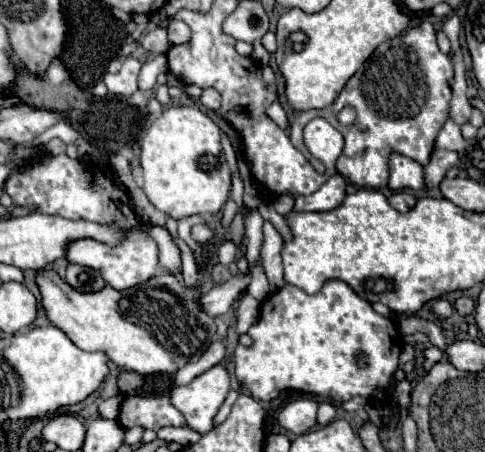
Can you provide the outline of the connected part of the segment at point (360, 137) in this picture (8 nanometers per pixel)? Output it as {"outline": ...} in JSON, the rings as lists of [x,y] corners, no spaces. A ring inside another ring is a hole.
{"outline":[[[421,22],[419,26],[407,30],[405,34],[391,38],[387,42],[383,42],[373,54],[371,58],[357,70],[357,74],[347,82],[347,86],[343,88],[343,92],[339,94],[339,98],[335,100],[333,106],[321,108],[321,110],[309,110],[309,112],[301,112],[295,116],[295,120],[291,122],[291,142],[293,146],[309,160],[309,164],[323,174],[323,164],[313,158],[309,154],[309,150],[303,144],[303,128],[309,120],[313,118],[325,118],[331,126],[335,126],[343,138],[345,138],[345,150],[341,152],[341,158],[337,160],[337,172],[345,178],[351,180],[351,184],[359,186],[359,188],[373,188],[373,190],[381,190],[387,186],[387,178],[389,178],[389,154],[391,152],[399,152],[405,154],[409,158],[413,158],[415,162],[419,162],[421,166],[429,164],[431,152],[433,152],[433,144],[435,138],[439,134],[439,130],[443,128],[443,124],[449,120],[449,100],[451,100],[451,88],[449,88],[449,80],[453,78],[453,62],[447,54],[443,54],[437,48],[435,42],[435,30],[431,26],[431,22]],[[345,106],[353,106],[357,112],[357,118],[351,126],[343,126],[337,120],[337,114],[341,108]]]}

